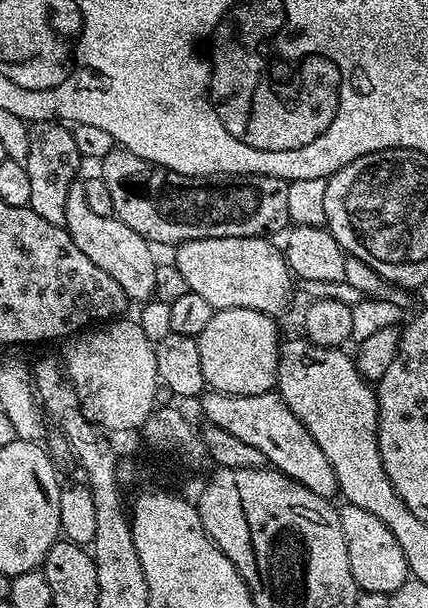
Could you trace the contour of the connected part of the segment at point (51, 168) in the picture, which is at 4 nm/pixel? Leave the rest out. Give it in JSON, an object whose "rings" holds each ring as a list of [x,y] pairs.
{"rings":[[[56,119],[38,120],[30,127],[31,151],[25,159],[27,178],[31,178],[31,202],[29,207],[46,222],[64,225],[67,218],[67,190],[78,179],[77,171],[83,165],[83,157],[75,147],[72,127]]]}

